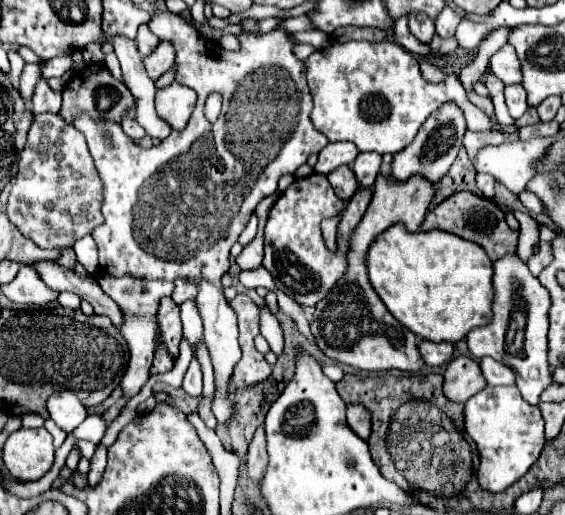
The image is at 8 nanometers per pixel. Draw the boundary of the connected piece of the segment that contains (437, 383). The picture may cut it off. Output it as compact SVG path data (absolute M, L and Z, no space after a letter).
M345 375L339 383L337 383L337 391L341 395L341 399L345 403L361 403L365 405L365 409L371 413L371 425L373 425L373 433L369 437L369 449L371 449L371 457L375 461L375 465L379 465L379 471L383 473L385 479L395 481L397 485L405 485L405 479L399 475L399 471L395 469L391 455L387 453L387 443L385 443L385 433L387 433L387 425L391 419L391 413L411 401L411 399L425 399L433 405L437 405L441 411L445 411L453 421L457 429L463 429L463 405L459 403L451 403L445 395L443 395L443 377L441 375L417 375L417 377L361 377L361 375Z

